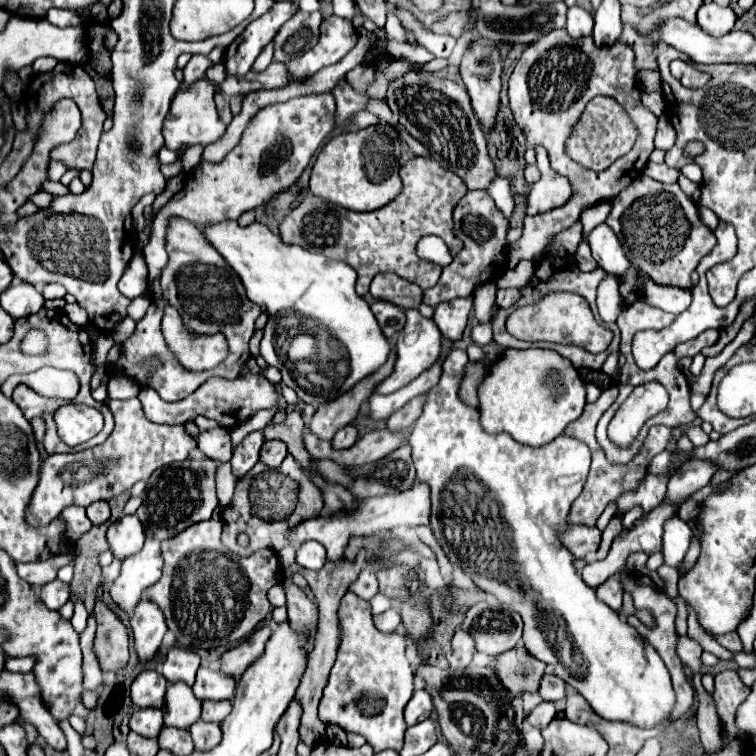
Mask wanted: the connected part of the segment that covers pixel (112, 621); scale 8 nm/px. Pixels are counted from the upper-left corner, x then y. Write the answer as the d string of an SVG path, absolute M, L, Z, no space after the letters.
M98 598L94 606L94 616L98 620L96 640L94 640L94 654L98 658L100 668L106 670L120 670L128 662L128 632L124 624L118 620L118 616Z

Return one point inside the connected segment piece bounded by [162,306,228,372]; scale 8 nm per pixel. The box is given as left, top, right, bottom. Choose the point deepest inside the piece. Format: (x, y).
(197, 352)

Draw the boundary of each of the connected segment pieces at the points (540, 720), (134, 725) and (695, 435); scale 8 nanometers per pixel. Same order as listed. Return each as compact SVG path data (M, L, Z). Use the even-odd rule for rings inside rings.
M540 702L528 716L526 720L534 726L534 728L546 728L550 724L550 720L556 716L556 708L552 702Z
M136 708L130 718L130 730L144 738L156 738L162 730L162 710L160 708Z
M690 426L686 434L688 434L688 438L690 438L690 442L692 442L694 446L704 446L704 444L710 440L708 434L706 434L700 426Z

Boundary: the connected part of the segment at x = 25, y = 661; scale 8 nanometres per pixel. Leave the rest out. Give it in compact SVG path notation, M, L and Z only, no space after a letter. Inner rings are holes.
M24 657L24 658L8 658L4 662L4 668L14 673L28 673L33 670L35 664L35 658Z

